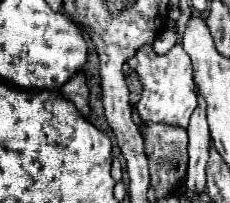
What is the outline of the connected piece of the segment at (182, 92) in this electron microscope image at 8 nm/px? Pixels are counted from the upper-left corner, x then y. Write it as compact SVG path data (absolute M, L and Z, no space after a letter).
M181 43L173 45L169 53L157 55L149 45L139 49L135 57L129 59L129 67L137 73L143 93L137 103L137 111L143 121L153 121L153 123L169 123L169 125L179 125L187 127L191 113L197 107L197 87L193 81L193 71L191 71L191 59L183 51Z

